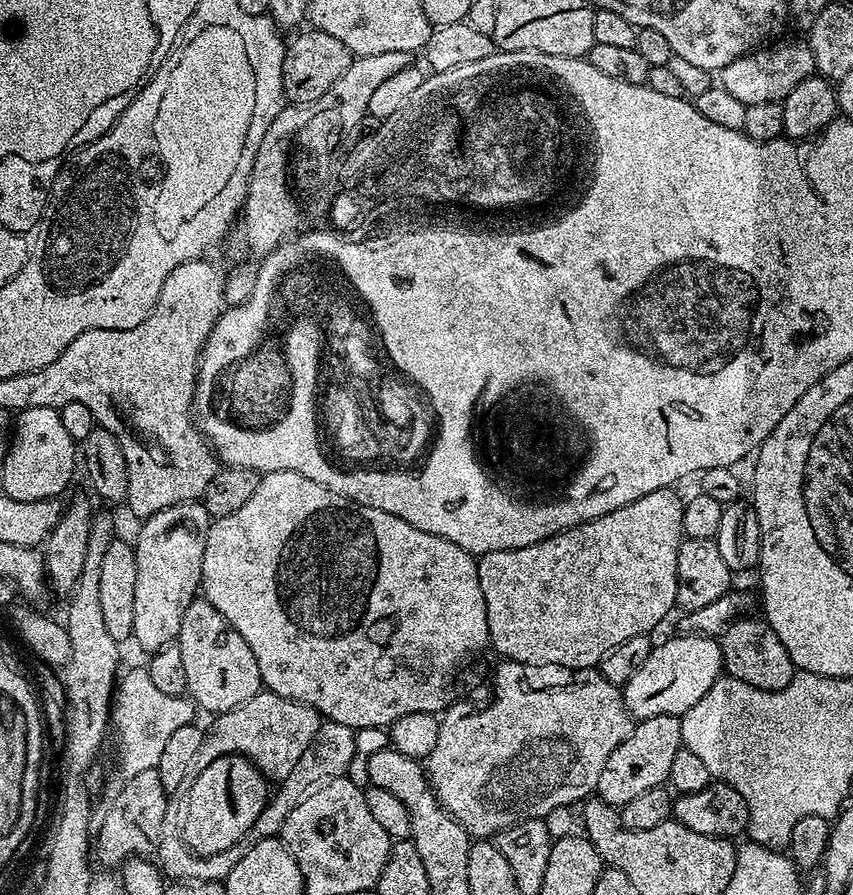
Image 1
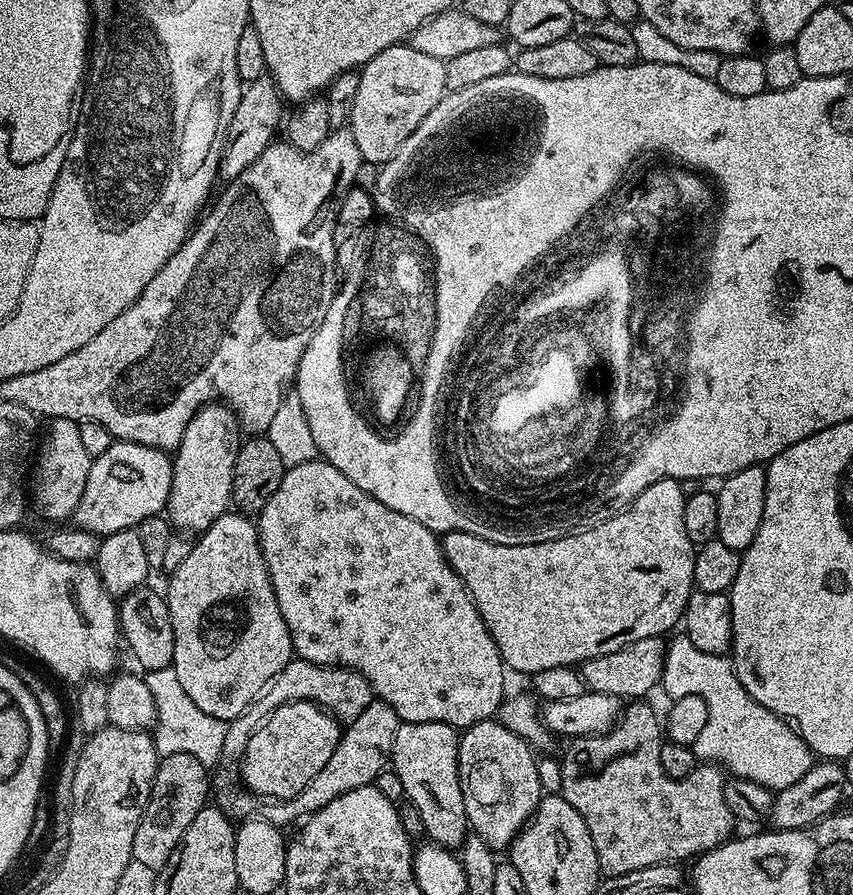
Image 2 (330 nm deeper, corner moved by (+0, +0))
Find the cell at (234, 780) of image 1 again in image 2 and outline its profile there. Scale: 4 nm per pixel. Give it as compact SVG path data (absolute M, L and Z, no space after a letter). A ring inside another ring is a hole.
M291 700L289 704L278 706L262 723L258 724L246 742L244 759L240 766L240 776L245 786L260 798L294 799L299 792L306 790L306 786L310 786L314 774L318 774L318 770L322 770L322 766L330 762L330 754L338 750L341 731L340 721L311 700Z

